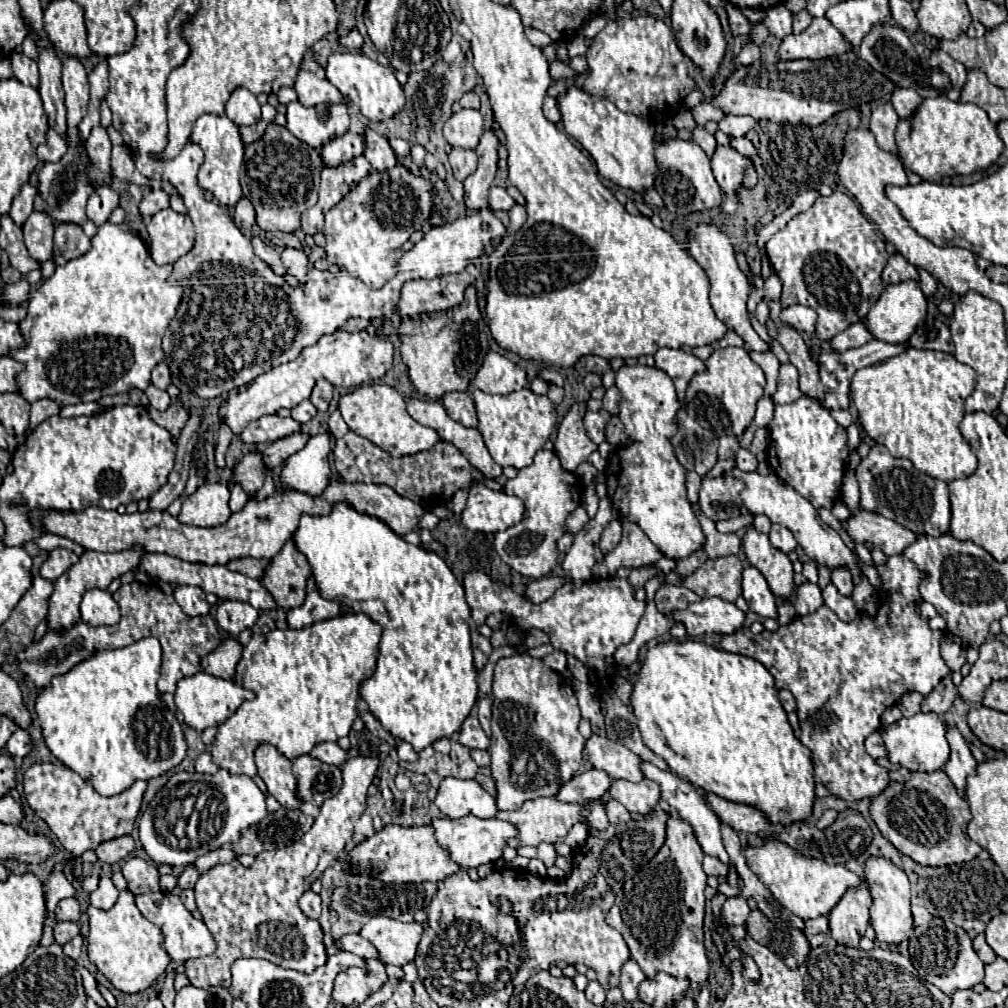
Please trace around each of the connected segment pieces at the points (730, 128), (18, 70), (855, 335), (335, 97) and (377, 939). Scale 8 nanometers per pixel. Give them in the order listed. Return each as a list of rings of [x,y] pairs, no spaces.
[[[724,116],[718,122],[718,128],[728,136],[744,136],[754,124],[756,120],[752,120],[750,116]]]
[[[12,54],[12,70],[14,78],[18,78],[22,84],[28,86],[38,86],[38,62],[24,56],[24,54]]]
[[[856,322],[856,324],[848,326],[846,330],[842,330],[840,334],[836,334],[836,336],[830,340],[830,344],[832,344],[834,350],[844,352],[844,350],[850,350],[850,348],[858,348],[858,346],[870,342],[870,340],[872,340],[872,336],[870,336],[870,332],[866,330],[866,326],[864,326],[862,322]]]
[[[308,70],[298,72],[298,80],[294,84],[298,92],[298,100],[304,106],[318,106],[318,104],[340,104],[346,102],[346,98],[340,94],[340,90],[330,84],[326,78],[318,78],[316,74]]]
[[[374,916],[360,930],[360,936],[364,936],[376,946],[382,962],[394,966],[404,966],[414,960],[422,934],[424,926],[420,922],[402,924],[388,916]]]

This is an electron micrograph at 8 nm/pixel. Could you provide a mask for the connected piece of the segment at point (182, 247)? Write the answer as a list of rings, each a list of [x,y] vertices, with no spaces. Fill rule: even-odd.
[[[172,208],[160,210],[148,224],[150,254],[156,264],[170,264],[188,254],[194,246],[194,224],[186,214]]]

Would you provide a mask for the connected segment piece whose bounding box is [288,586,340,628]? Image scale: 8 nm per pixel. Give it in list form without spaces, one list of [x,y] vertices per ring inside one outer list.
[[[312,586],[306,594],[306,600],[302,606],[288,610],[288,626],[290,628],[304,628],[320,620],[328,620],[340,614],[340,604],[336,600],[326,600],[318,592],[316,586]]]

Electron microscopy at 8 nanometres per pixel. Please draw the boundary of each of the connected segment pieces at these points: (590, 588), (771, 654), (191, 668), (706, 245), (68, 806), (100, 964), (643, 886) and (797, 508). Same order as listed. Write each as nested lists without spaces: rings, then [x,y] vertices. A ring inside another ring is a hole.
[[[480,570],[464,572],[464,590],[476,626],[482,626],[490,614],[508,614],[508,618],[522,632],[528,632],[532,628],[546,632],[556,650],[564,650],[566,654],[582,660],[590,668],[590,672],[602,682],[608,682],[604,680],[604,676],[606,668],[614,666],[614,650],[632,640],[646,610],[646,602],[636,600],[636,588],[628,582],[628,578],[618,576],[594,578],[590,582],[584,582],[584,586],[564,584],[550,600],[542,604],[534,604],[524,594],[516,594],[510,586],[492,580]]]
[[[888,556],[884,564],[876,564],[876,570],[880,574],[884,594],[874,616],[858,612],[852,622],[842,622],[828,606],[820,606],[814,614],[796,616],[788,626],[780,626],[778,632],[764,630],[762,634],[752,634],[750,628],[740,628],[738,632],[722,638],[722,648],[726,652],[750,656],[762,662],[774,676],[776,688],[794,694],[796,714],[800,720],[800,742],[812,752],[814,780],[824,784],[832,796],[846,802],[874,798],[890,782],[888,770],[878,766],[864,750],[866,736],[880,728],[884,708],[898,704],[906,692],[920,692],[922,696],[928,696],[940,680],[952,672],[940,654],[944,630],[932,630],[928,626],[928,618],[922,618],[918,612],[922,602],[918,586],[924,580],[924,572],[918,566],[912,566],[912,562],[904,556]]]
[[[122,584],[114,594],[114,600],[120,606],[122,620],[116,626],[90,626],[86,622],[76,622],[66,630],[48,630],[40,640],[34,640],[26,650],[18,652],[16,666],[24,676],[24,682],[30,690],[44,690],[52,686],[54,676],[62,676],[72,670],[76,664],[92,658],[102,650],[116,650],[130,646],[146,636],[154,636],[162,644],[162,674],[158,680],[160,694],[174,692],[176,684],[184,676],[192,676],[202,670],[202,658],[220,646],[220,632],[212,616],[190,618],[176,604],[172,594],[166,594],[156,584]]]
[[[700,224],[696,226],[688,238],[686,238],[686,246],[688,246],[688,254],[706,270],[708,280],[710,280],[710,304],[716,312],[716,316],[728,324],[736,334],[742,336],[742,340],[746,342],[746,350],[758,350],[758,352],[766,352],[768,344],[760,340],[760,336],[754,332],[750,318],[748,318],[748,310],[746,310],[746,300],[748,300],[748,278],[746,274],[740,270],[736,256],[734,256],[734,248],[730,244],[730,238],[714,224]]]
[[[34,764],[24,774],[24,796],[28,804],[48,824],[48,828],[58,836],[60,844],[74,858],[80,858],[86,850],[96,850],[96,846],[106,840],[132,834],[144,792],[146,782],[136,780],[118,796],[100,796],[64,764]]]
[[[122,890],[118,902],[110,910],[100,910],[90,906],[90,932],[88,940],[88,958],[96,964],[96,968],[110,980],[114,988],[120,992],[142,992],[146,990],[158,976],[162,976],[170,964],[168,952],[164,950],[162,930],[146,920],[134,904],[134,894],[130,890]]]
[[[672,816],[668,820],[666,842],[660,852],[650,860],[648,870],[640,870],[616,896],[606,922],[622,934],[630,948],[630,958],[640,964],[648,978],[654,978],[656,972],[668,972],[672,976],[690,978],[690,994],[700,990],[700,984],[708,978],[708,956],[704,948],[704,888],[706,874],[702,870],[702,848],[694,836],[694,830],[688,822]]]
[[[732,468],[732,470],[726,470],[724,476],[730,476],[730,478],[740,478],[744,482],[744,490],[740,492],[740,500],[742,504],[746,506],[748,512],[752,514],[766,514],[772,522],[778,522],[780,526],[786,526],[796,542],[804,548],[804,552],[816,560],[818,564],[826,564],[828,568],[838,568],[838,566],[846,566],[852,570],[852,576],[854,576],[854,584],[860,582],[860,568],[858,568],[858,562],[854,558],[854,554],[846,548],[846,544],[842,542],[842,538],[828,526],[822,522],[818,510],[808,502],[808,498],[800,496],[796,490],[792,490],[792,486],[788,486],[784,480],[776,478],[774,472],[762,476],[758,472],[742,472],[738,468]]]

